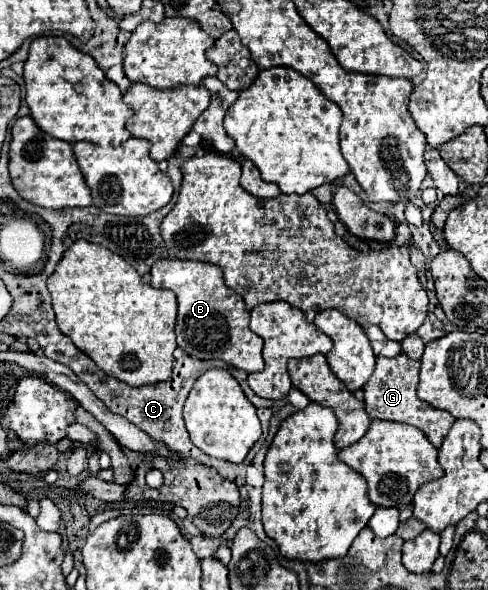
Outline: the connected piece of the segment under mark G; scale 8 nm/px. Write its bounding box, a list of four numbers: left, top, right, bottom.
[364,353,456,449]

